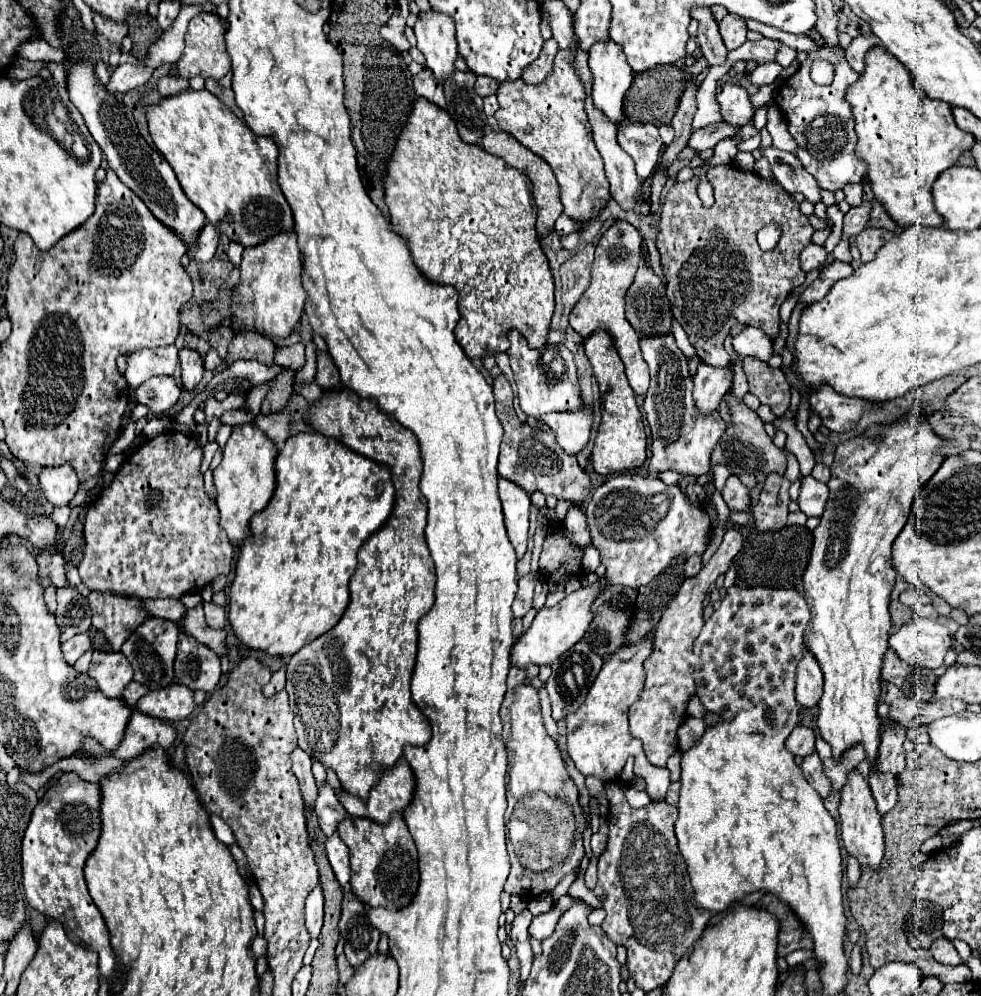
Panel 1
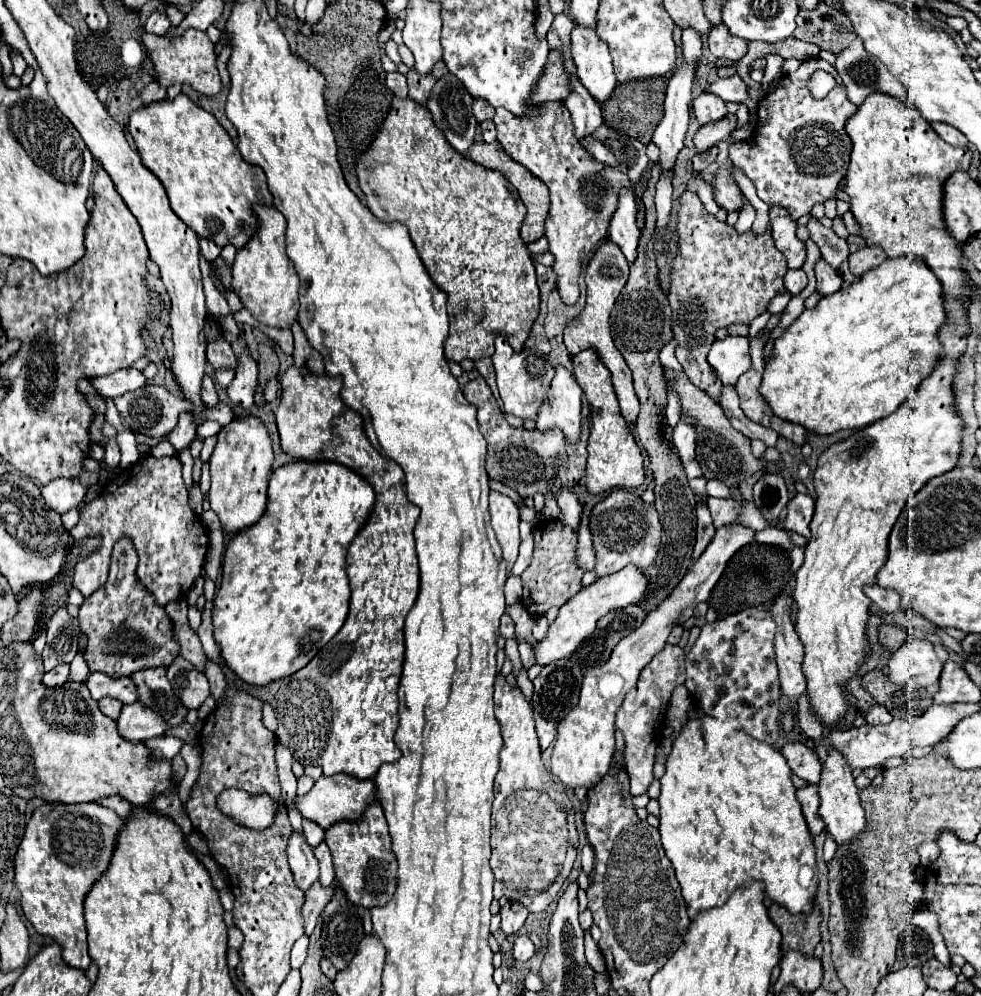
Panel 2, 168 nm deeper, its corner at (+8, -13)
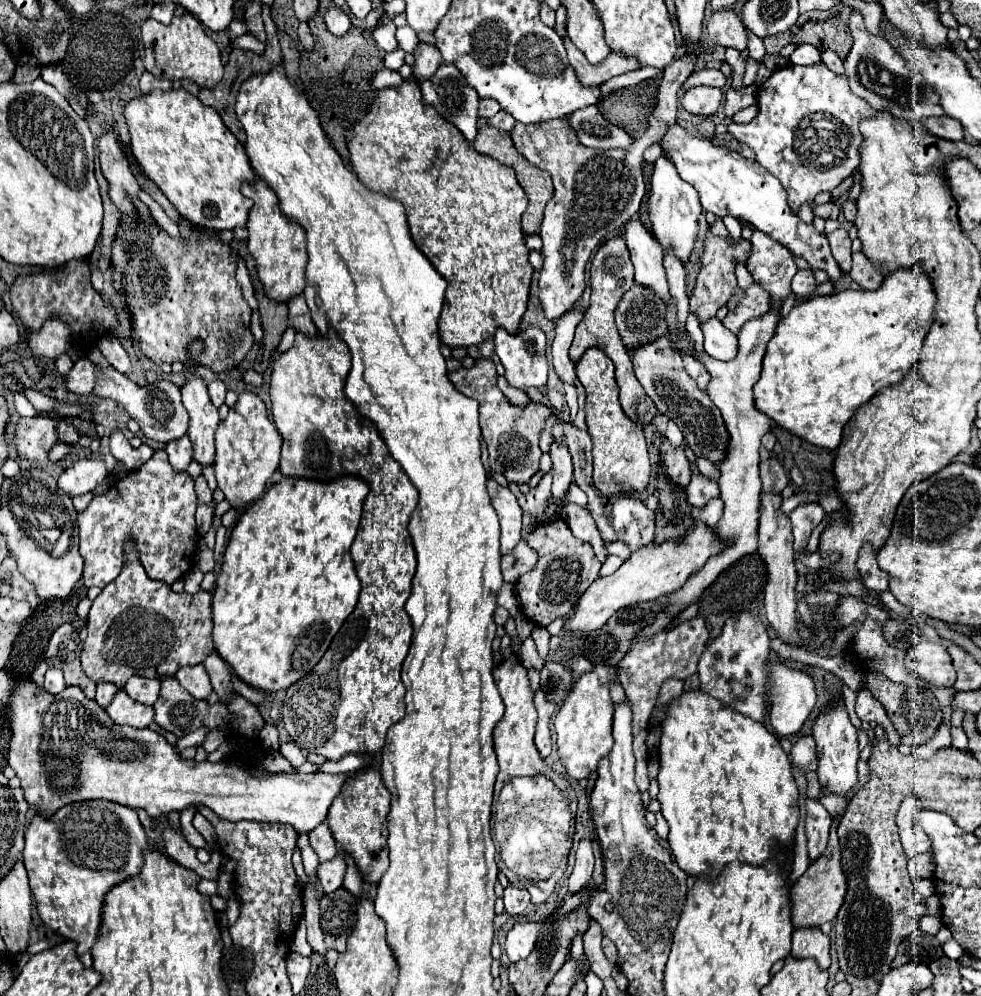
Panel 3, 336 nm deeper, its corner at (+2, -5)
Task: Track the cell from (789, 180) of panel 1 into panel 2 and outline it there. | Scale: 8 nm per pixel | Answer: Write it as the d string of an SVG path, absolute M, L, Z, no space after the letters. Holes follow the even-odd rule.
M810 217L810 221L806 223L806 229L810 231L810 239L820 247L822 259L832 269L838 269L840 263L850 255L848 243L844 239L840 239L832 229L824 227L816 217Z

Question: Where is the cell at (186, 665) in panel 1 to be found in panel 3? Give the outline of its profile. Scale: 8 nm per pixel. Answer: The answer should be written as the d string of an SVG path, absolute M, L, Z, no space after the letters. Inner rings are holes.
M202 665L196 667L182 667L176 673L176 679L180 681L180 685L196 699L206 699L212 693L212 685L210 685L210 677L206 673L206 669Z

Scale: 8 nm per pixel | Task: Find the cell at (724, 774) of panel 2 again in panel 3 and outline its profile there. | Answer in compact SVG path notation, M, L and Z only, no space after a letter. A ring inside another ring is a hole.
M684 691L678 699L668 703L658 755L658 801L662 803L662 815L670 825L668 843L676 863L690 877L716 877L718 869L730 861L764 865L776 843L784 849L792 849L794 827L798 825L800 815L798 787L778 737L762 723L732 711L732 707L722 705L704 691Z

